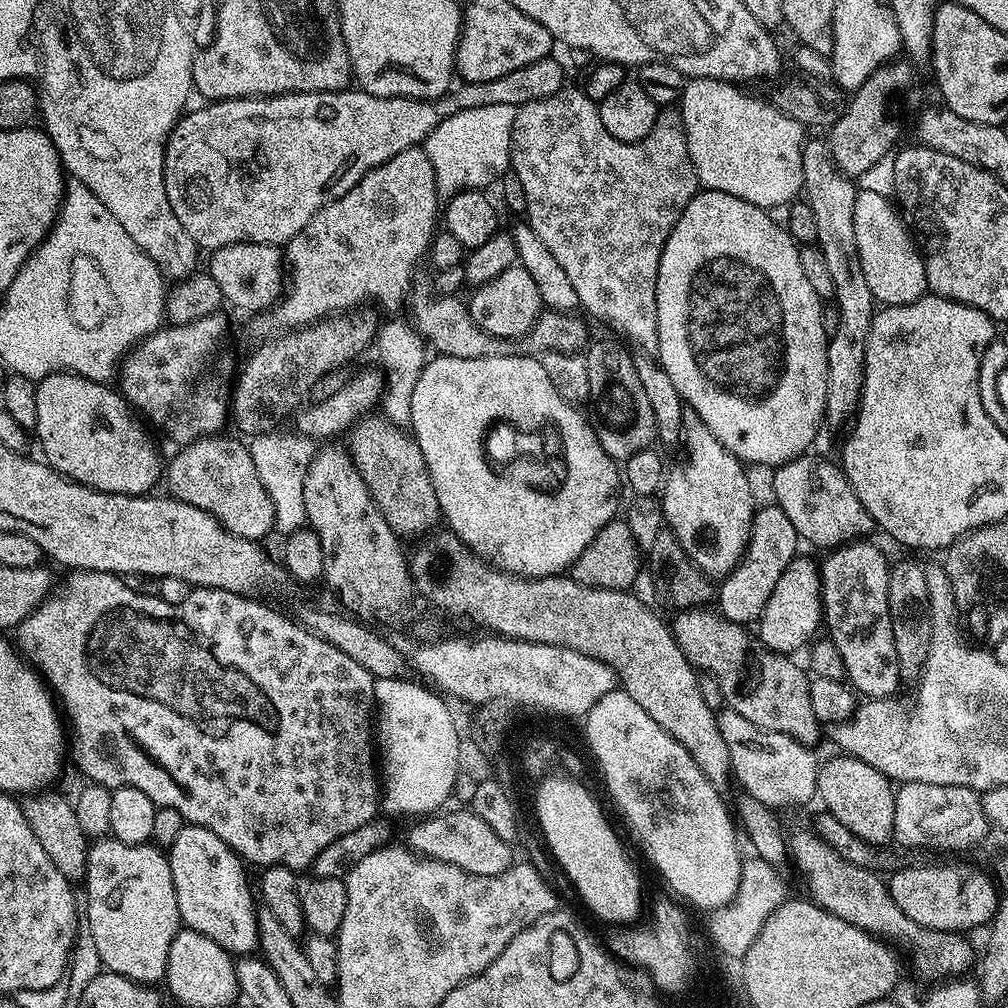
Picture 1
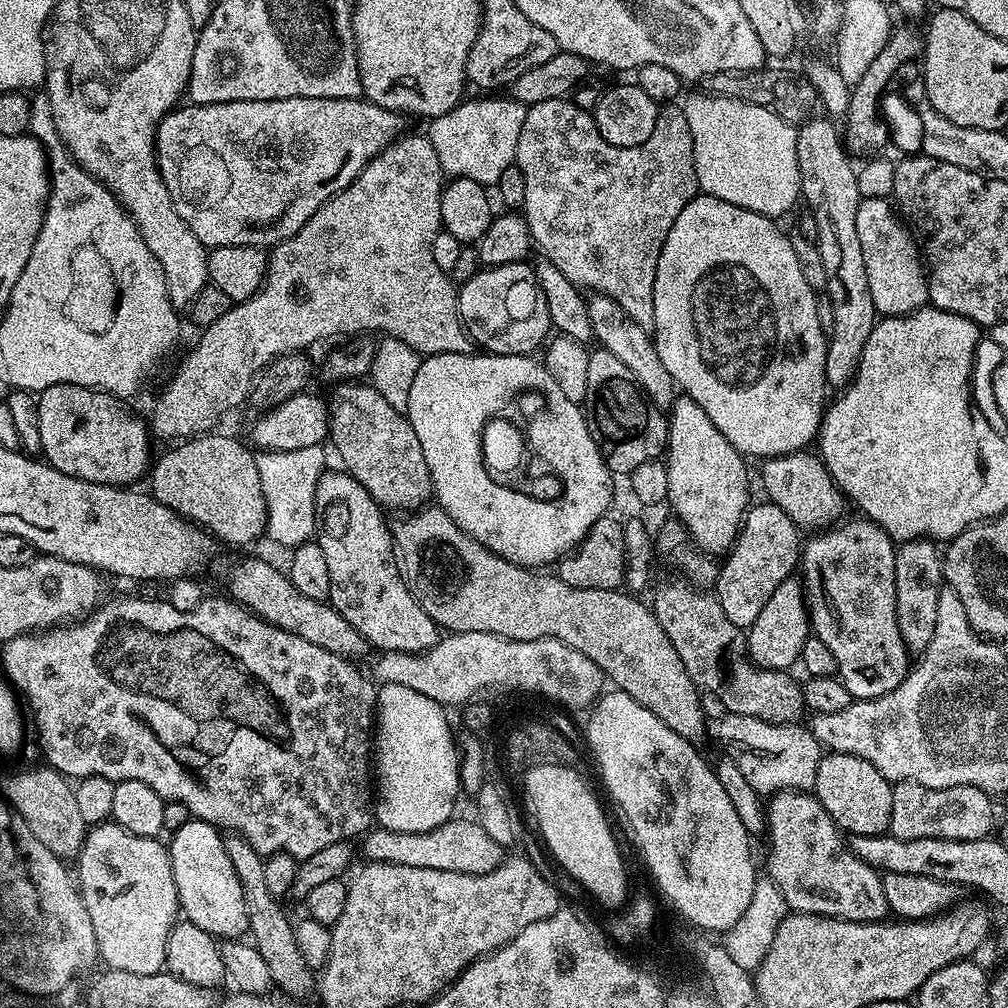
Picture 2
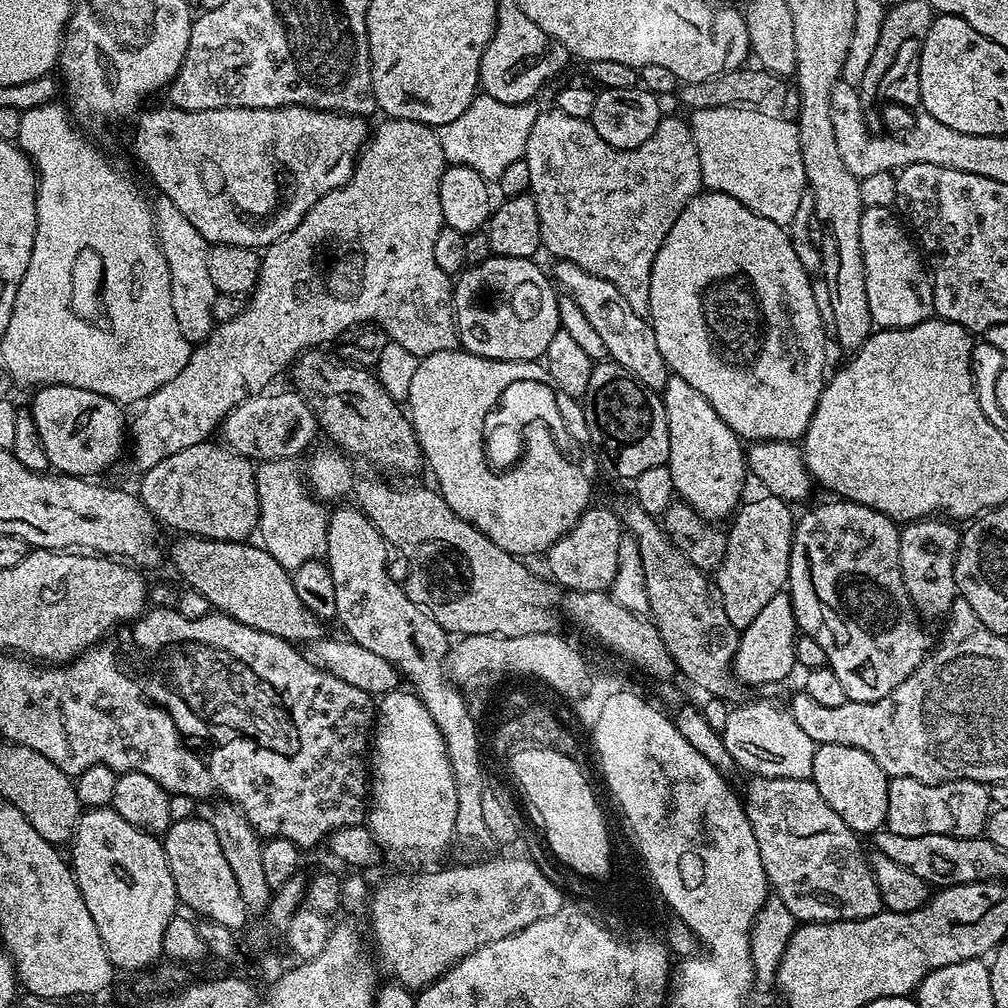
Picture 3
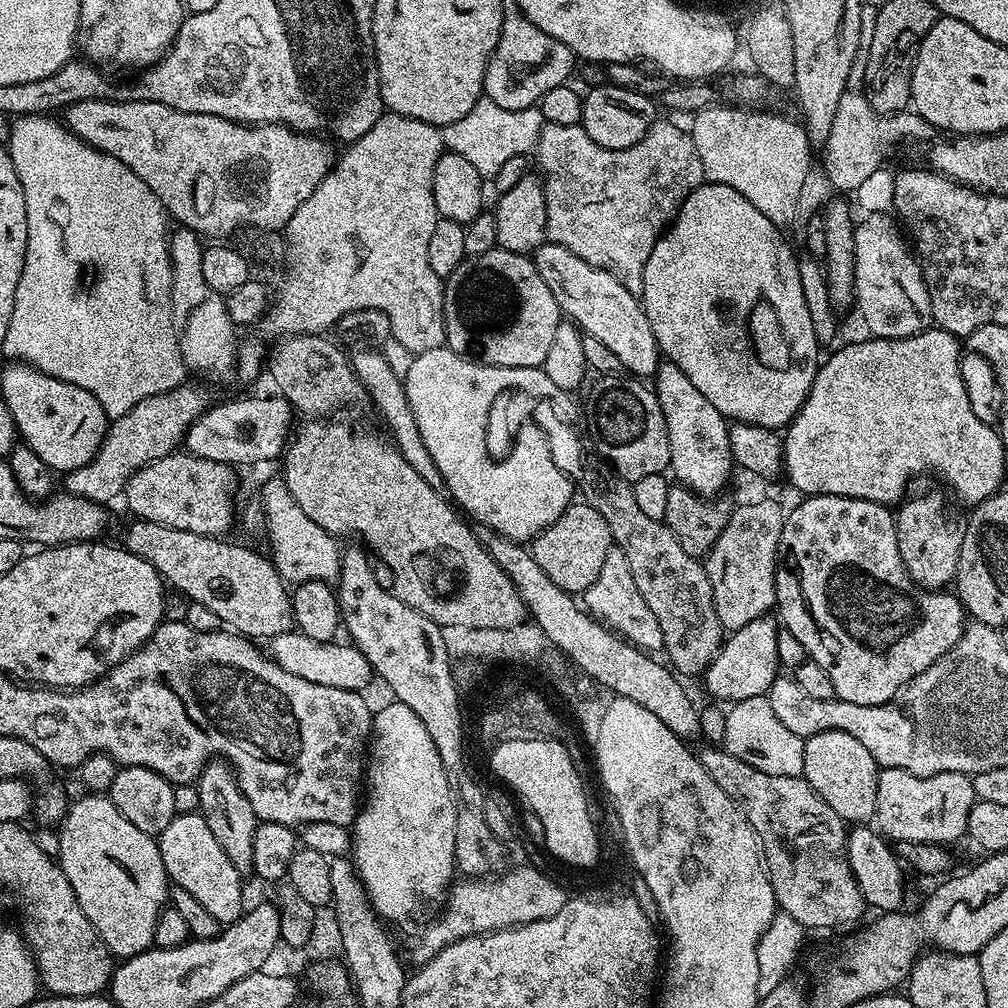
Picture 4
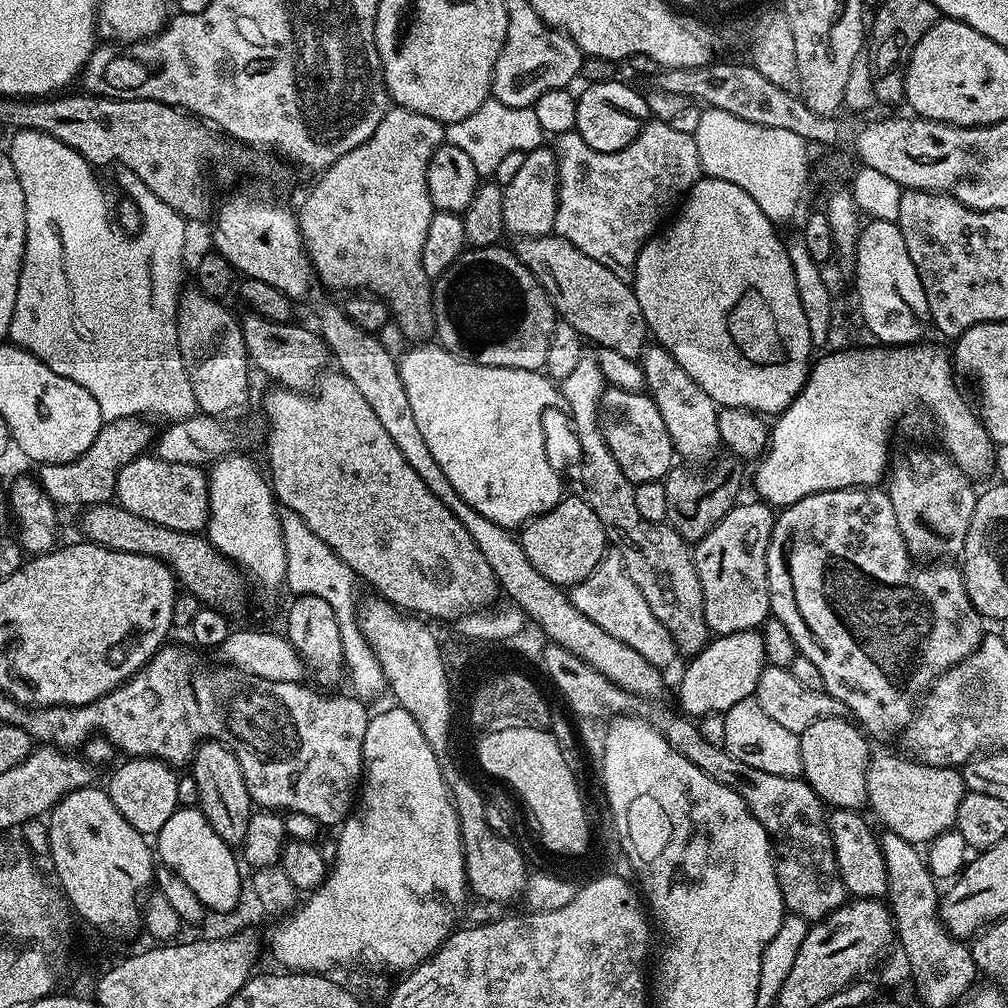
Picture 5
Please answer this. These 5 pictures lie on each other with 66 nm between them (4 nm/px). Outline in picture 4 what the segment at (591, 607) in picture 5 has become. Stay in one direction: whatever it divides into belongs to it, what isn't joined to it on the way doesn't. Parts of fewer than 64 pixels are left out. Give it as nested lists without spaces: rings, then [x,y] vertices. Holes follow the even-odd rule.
[[[614,546],[610,554],[606,554],[602,574],[598,574],[594,586],[584,591],[582,604],[593,616],[615,629],[629,644],[634,644],[649,654],[659,653],[663,649],[664,639],[658,626],[658,618],[654,618],[650,606],[646,606],[646,598],[638,594],[638,586],[634,586],[634,578],[626,562],[626,554],[622,554],[619,548]]]

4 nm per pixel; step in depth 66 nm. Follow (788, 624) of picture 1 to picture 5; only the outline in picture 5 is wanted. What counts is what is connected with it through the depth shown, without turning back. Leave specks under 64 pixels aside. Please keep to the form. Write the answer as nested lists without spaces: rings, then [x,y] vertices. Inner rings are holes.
[[[756,630],[709,639],[702,651],[697,656],[691,657],[687,663],[684,673],[680,676],[680,704],[685,708],[681,709],[692,718],[709,716],[715,712],[726,713],[730,710],[730,706],[755,697],[758,678],[764,673],[766,667],[762,638]]]

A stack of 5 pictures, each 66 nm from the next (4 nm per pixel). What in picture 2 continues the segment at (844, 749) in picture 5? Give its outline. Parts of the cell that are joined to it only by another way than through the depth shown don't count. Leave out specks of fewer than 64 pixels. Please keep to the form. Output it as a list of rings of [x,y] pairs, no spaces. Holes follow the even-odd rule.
[[[828,752],[821,755],[816,771],[814,795],[832,816],[832,821],[838,826],[842,826],[845,833],[857,836],[858,834],[884,834],[889,831],[892,784],[863,756],[842,754],[841,752]]]

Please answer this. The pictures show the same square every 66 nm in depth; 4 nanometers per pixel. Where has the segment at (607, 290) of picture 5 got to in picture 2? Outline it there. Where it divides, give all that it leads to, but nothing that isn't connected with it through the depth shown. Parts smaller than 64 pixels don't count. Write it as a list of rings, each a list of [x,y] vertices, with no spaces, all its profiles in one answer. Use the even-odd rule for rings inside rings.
[[[592,294],[587,297],[587,301],[593,337],[597,341],[600,339],[599,343],[602,347],[610,350],[610,354],[615,354],[628,367],[630,374],[634,374],[634,378],[640,383],[640,389],[648,395],[648,399],[657,408],[661,410],[671,408],[678,389],[676,383],[670,378],[670,373],[666,371],[666,366],[662,366],[662,358],[658,358],[653,333],[649,329],[638,326],[638,322],[629,318],[626,310],[622,310],[622,306],[614,302],[614,298]]]

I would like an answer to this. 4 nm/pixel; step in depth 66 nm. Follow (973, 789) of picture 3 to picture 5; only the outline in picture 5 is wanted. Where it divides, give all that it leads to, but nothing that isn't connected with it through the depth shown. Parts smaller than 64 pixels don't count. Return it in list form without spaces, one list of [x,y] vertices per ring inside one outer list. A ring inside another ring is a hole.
[[[873,755],[869,759],[866,770],[867,807],[872,808],[873,814],[884,823],[883,827],[887,831],[898,834],[898,838],[906,838],[912,844],[924,846],[955,825],[958,806],[966,791],[964,777],[956,768],[939,768],[900,756]]]

